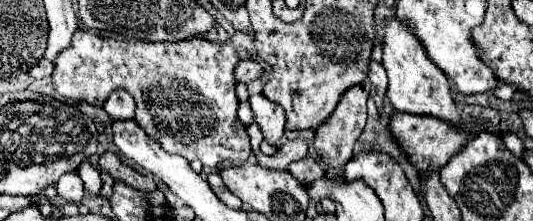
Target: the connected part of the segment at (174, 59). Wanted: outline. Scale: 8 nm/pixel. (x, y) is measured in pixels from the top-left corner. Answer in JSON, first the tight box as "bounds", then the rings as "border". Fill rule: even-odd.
{"bounds":[51,29,251,167],"border":[[[79,29],[73,33],[71,45],[57,55],[51,79],[59,95],[87,101],[95,107],[103,107],[103,103],[115,89],[127,89],[137,103],[137,125],[149,137],[159,141],[161,149],[165,149],[167,153],[177,153],[187,161],[199,159],[207,167],[215,167],[223,161],[241,165],[249,159],[251,145],[247,129],[237,117],[239,101],[235,95],[237,81],[233,75],[237,63],[239,57],[233,45],[213,43],[203,37],[193,37],[179,43],[123,43],[115,39],[101,39],[89,31]]]}

